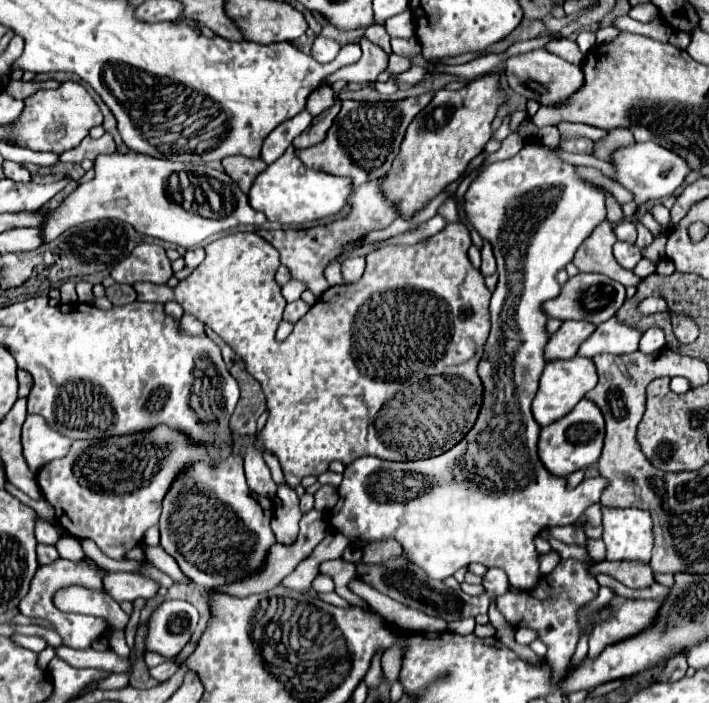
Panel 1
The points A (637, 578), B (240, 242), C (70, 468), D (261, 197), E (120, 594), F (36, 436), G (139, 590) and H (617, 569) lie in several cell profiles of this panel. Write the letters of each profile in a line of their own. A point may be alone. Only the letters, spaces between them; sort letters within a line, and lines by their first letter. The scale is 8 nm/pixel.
A H
B
C
D
E G
F

